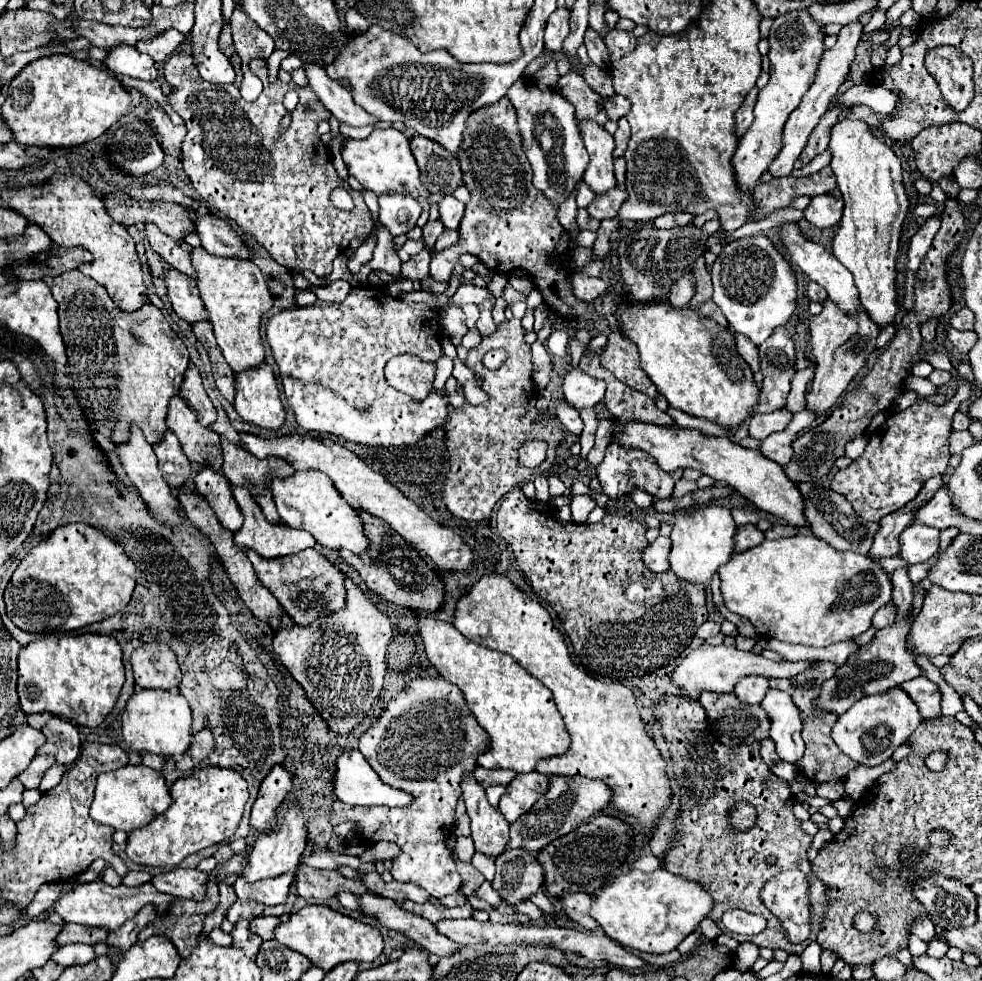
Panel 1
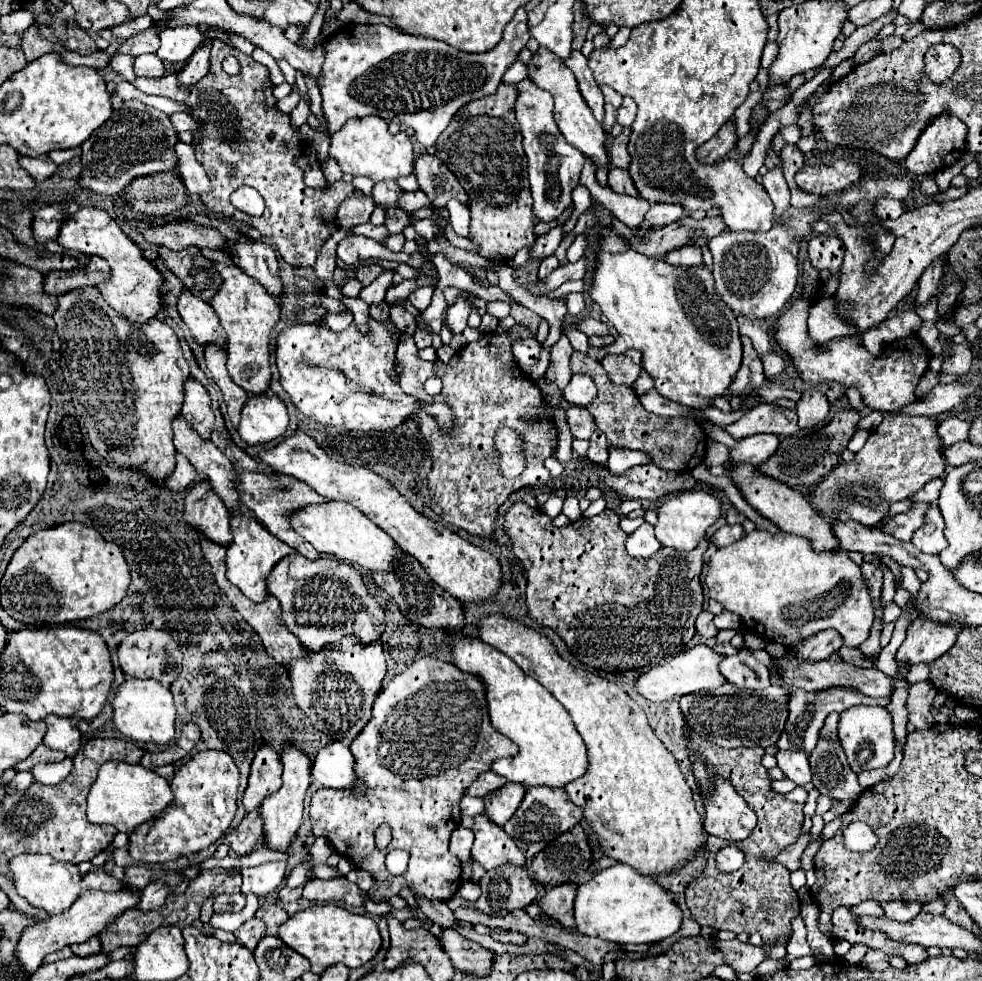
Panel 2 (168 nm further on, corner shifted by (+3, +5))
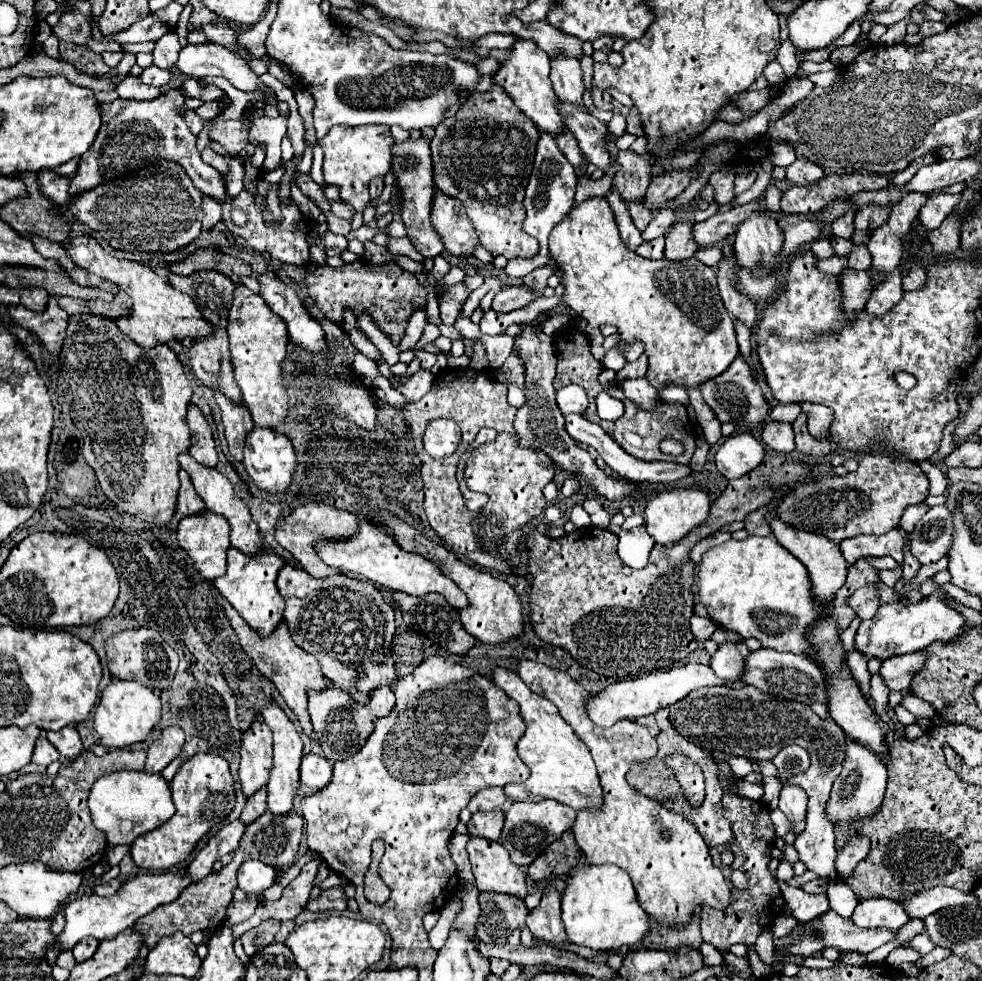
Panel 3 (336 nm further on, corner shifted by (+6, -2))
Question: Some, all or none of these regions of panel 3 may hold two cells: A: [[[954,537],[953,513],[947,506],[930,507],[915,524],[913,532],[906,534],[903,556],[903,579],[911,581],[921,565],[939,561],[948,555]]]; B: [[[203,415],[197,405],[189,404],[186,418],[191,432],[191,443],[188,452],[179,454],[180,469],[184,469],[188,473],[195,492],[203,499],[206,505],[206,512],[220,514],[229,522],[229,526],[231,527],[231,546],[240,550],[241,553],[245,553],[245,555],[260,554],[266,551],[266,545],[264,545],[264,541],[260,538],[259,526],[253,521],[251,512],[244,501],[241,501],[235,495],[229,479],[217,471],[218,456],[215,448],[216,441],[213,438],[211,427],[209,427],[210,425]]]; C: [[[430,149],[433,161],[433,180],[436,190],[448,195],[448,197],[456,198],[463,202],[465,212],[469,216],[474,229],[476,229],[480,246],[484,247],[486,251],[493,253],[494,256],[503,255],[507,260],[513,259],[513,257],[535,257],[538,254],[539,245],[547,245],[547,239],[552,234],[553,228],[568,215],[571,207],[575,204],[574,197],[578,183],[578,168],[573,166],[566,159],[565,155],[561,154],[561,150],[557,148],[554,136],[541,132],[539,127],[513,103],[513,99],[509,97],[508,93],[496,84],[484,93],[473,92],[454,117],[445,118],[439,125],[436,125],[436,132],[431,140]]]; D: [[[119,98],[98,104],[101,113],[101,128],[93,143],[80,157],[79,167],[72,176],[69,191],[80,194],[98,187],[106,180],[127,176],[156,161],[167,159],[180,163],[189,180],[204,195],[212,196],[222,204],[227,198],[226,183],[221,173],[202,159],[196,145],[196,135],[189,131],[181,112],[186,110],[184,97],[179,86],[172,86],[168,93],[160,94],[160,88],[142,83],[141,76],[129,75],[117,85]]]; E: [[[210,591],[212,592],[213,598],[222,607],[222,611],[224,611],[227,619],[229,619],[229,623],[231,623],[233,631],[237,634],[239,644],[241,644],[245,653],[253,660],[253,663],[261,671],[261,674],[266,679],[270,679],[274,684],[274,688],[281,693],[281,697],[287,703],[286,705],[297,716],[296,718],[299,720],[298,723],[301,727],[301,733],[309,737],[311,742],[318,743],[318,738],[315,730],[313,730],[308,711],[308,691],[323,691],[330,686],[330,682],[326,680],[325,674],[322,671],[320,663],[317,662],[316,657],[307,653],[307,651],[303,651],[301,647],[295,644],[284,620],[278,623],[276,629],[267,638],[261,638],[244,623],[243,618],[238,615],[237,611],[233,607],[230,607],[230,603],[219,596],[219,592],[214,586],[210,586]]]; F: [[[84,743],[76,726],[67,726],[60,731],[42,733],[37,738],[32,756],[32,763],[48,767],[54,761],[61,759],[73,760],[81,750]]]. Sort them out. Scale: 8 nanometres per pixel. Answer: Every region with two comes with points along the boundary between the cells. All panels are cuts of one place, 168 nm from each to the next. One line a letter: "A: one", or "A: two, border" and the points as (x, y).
A: two, border (910, 534), (909, 550), (921, 564)
B: two, border (187, 452), (198, 462), (207, 467), (215, 468)
C: two, border (541, 132), (525, 184), (522, 198), (524, 217), (521, 224), (521, 228), (539, 244)
D: two, border (160, 95), (148, 100), (119, 98)
E: one
F: two, border (45, 733), (45, 737), (56, 748), (61, 758)

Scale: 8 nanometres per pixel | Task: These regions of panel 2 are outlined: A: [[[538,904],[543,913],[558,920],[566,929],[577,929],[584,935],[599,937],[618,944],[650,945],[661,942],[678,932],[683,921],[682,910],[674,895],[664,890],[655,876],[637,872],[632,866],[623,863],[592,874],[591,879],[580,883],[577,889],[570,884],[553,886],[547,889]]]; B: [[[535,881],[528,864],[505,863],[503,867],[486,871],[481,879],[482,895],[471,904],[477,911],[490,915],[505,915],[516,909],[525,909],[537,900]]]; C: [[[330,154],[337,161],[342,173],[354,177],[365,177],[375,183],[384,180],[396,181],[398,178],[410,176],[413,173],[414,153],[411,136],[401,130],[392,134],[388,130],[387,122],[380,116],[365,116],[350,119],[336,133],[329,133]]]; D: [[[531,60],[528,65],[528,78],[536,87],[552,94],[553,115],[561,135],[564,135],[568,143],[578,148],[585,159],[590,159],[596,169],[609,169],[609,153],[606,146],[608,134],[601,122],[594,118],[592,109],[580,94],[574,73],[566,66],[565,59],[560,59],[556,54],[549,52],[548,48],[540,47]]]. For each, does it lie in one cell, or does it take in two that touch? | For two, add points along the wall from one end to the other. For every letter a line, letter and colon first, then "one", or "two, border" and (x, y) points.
A: two, border (577, 889), (572, 904), (572, 917), (575, 920), (575, 928)
B: one
C: one
D: one

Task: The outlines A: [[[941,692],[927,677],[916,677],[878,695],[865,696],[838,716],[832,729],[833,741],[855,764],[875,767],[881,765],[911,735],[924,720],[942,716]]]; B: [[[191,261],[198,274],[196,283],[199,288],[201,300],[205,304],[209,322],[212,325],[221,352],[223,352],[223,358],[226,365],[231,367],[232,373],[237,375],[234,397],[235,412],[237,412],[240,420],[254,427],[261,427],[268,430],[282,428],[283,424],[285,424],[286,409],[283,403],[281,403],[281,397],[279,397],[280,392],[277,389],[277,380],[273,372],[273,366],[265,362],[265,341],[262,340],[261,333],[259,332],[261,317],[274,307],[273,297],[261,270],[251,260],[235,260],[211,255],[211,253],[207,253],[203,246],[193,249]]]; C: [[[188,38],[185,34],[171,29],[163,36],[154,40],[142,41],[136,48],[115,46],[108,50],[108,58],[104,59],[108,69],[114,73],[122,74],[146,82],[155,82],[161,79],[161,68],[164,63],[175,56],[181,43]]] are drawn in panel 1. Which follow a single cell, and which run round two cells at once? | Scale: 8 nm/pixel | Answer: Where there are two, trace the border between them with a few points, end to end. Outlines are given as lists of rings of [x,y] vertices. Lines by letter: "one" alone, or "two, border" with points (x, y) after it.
A: two, border (900, 686), (918, 708), (920, 715), (924, 719)
B: two, border (264, 362), (250, 368), (237, 375)
C: two, border (136, 47), (138, 50), (148, 54), (160, 69)

